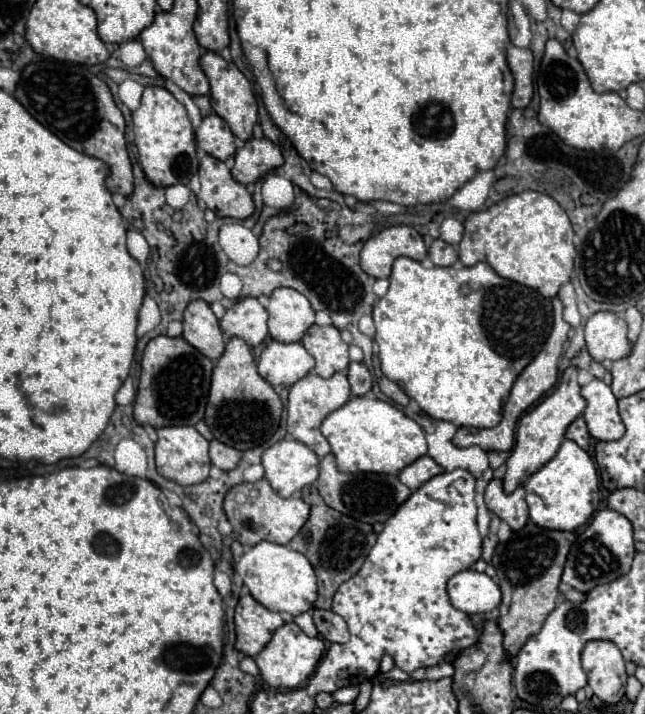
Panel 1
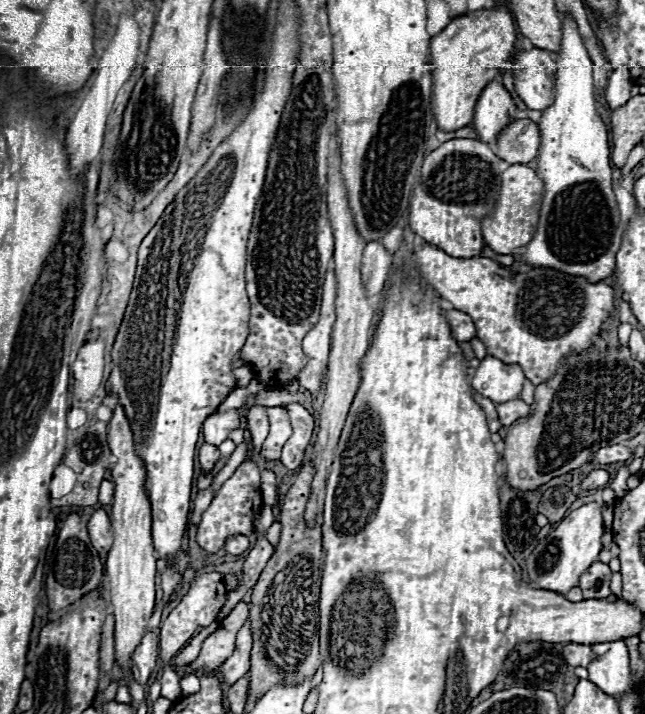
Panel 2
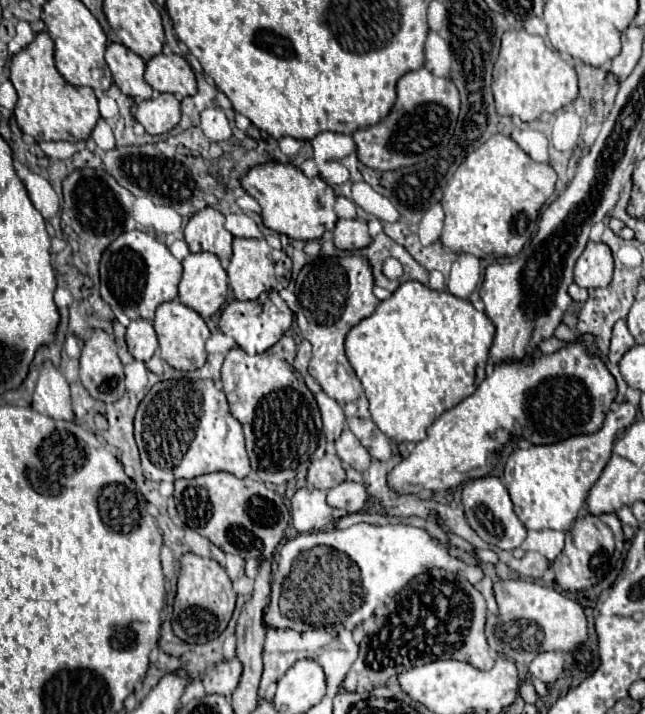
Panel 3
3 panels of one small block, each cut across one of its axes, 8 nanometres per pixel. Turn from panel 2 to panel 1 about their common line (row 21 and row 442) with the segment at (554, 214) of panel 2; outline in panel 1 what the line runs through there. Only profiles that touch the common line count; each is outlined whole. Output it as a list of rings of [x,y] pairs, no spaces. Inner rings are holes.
[[[564,440],[558,454],[534,472],[526,484],[526,502],[530,508],[530,520],[548,530],[576,530],[584,526],[598,508],[598,472],[588,452],[576,442]]]

